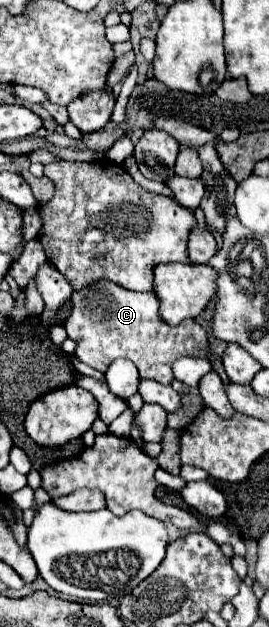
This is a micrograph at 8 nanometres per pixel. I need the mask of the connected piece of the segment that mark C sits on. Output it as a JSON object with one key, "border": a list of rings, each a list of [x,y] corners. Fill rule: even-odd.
{"border":[[[99,281],[89,289],[73,293],[73,309],[65,321],[65,329],[67,335],[77,343],[77,359],[81,359],[85,365],[105,373],[115,359],[127,357],[137,365],[143,379],[153,379],[163,385],[171,385],[173,381],[173,361],[179,357],[197,355],[197,347],[209,345],[207,331],[195,319],[185,319],[175,327],[163,323],[159,317],[159,299],[155,293],[127,291],[109,281]],[[99,299],[105,309],[97,307]]]}

